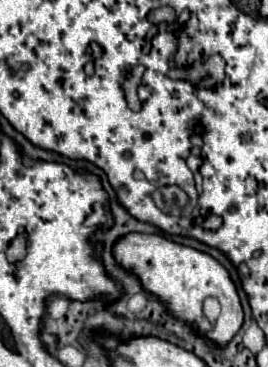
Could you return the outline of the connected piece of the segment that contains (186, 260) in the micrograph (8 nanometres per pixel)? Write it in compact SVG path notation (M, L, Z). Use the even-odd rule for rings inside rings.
M130 233L114 245L116 261L128 271L136 273L150 293L160 297L162 305L178 319L190 323L198 329L200 335L210 339L216 345L226 345L244 323L244 311L240 305L238 289L224 265L220 265L212 255L202 253L194 247L186 247L174 243L162 235L146 235L146 233ZM216 297L222 305L218 319L212 323L202 311L204 299Z

